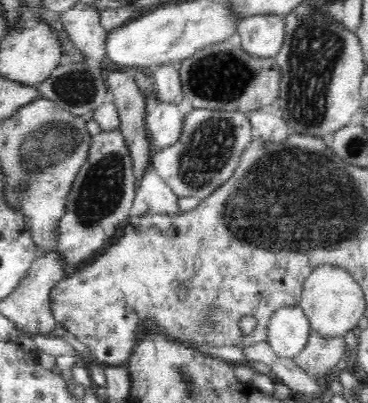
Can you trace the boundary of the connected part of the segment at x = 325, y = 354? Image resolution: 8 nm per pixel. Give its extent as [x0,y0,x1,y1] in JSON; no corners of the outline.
[293,331,346,377]

